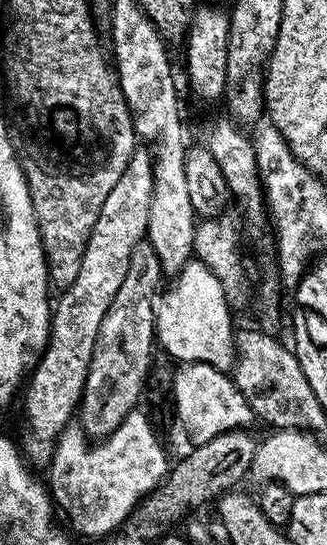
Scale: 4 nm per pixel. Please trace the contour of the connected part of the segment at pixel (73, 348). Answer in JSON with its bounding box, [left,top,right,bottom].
[21,147,153,465]

